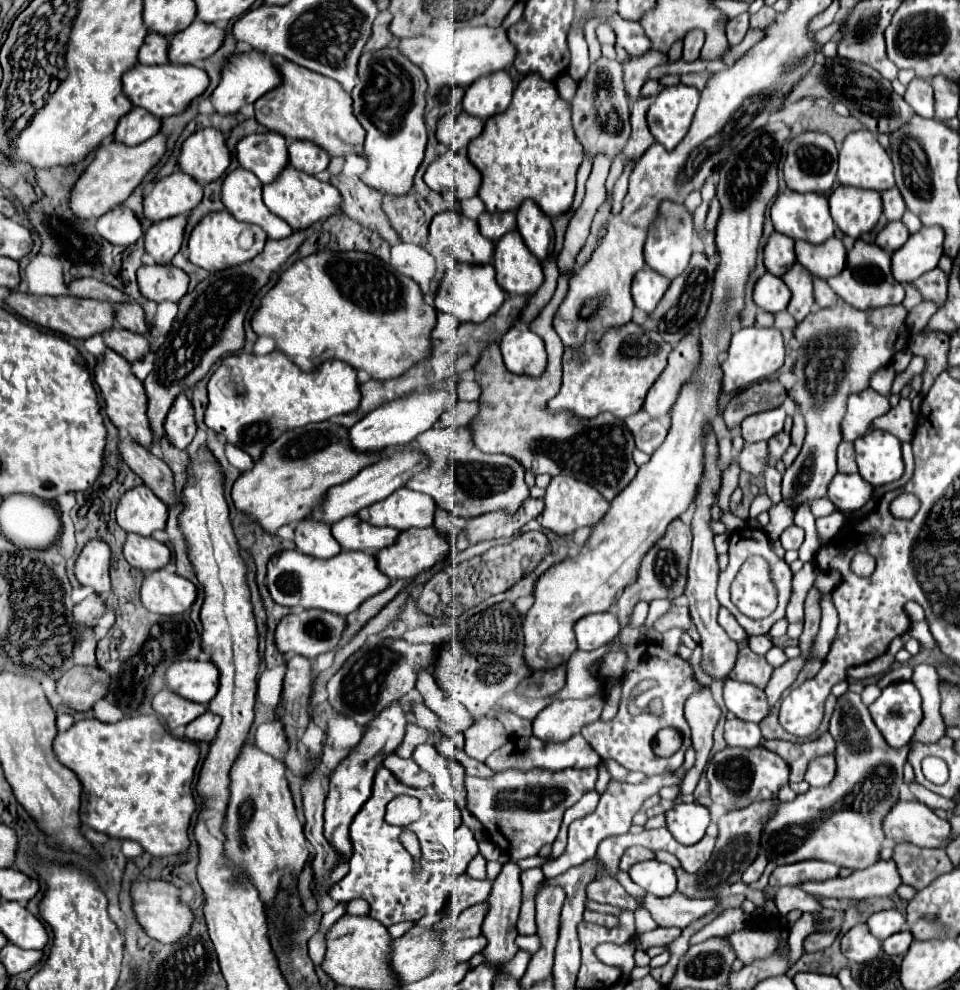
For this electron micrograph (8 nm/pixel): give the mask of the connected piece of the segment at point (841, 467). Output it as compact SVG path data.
M840 442L840 446L838 446L838 472L840 474L856 474L858 472L852 442Z

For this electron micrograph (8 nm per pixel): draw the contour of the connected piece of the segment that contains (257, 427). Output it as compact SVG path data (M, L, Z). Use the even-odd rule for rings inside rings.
M280 350L264 356L244 352L226 356L210 376L208 396L206 426L222 432L230 444L242 448L252 458L258 458L280 434L310 422L354 412L360 404L356 370L350 364L324 360L316 370L304 372Z

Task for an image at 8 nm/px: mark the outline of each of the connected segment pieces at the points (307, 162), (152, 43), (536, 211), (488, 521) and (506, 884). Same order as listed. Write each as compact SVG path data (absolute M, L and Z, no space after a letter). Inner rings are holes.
M292 140L288 144L290 164L306 174L318 174L328 168L330 154L308 140Z
M148 34L140 54L138 54L140 64L166 64L168 62L168 40L160 34Z
M524 202L516 212L518 218L518 232L522 234L526 246L538 260L546 260L550 254L550 240L552 240L552 224L550 218L534 204Z
M528 498L528 502L524 502L524 506L520 506L520 510L512 516L506 516L506 514L476 516L464 528L466 538L470 544L478 544L484 540L496 540L496 538L512 538L516 532L522 530L524 524L536 518L542 508L544 508L542 500Z
M506 862L502 866L502 872L498 874L498 878L494 880L492 892L486 900L488 910L484 916L484 924L482 924L482 934L488 940L488 946L484 948L484 956L490 962L506 962L508 958L512 958L512 954L516 954L518 946L516 946L516 920L518 920L518 912L520 912L520 902L522 902L522 886L520 886L520 868L514 862Z

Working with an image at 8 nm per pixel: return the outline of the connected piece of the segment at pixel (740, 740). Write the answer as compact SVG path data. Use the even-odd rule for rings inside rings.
M738 718L726 720L726 732L724 738L728 746L740 746L740 748L754 748L762 742L760 726L754 722L744 722Z

